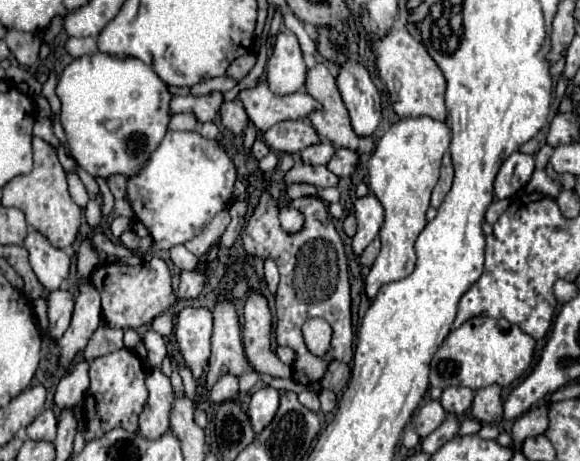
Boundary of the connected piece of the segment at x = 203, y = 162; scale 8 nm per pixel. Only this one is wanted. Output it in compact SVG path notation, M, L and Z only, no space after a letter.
M169 130L143 168L127 180L127 196L133 218L143 222L159 250L171 250L197 236L217 212L231 206L231 194L237 180L233 160L225 148L211 138L193 132Z

